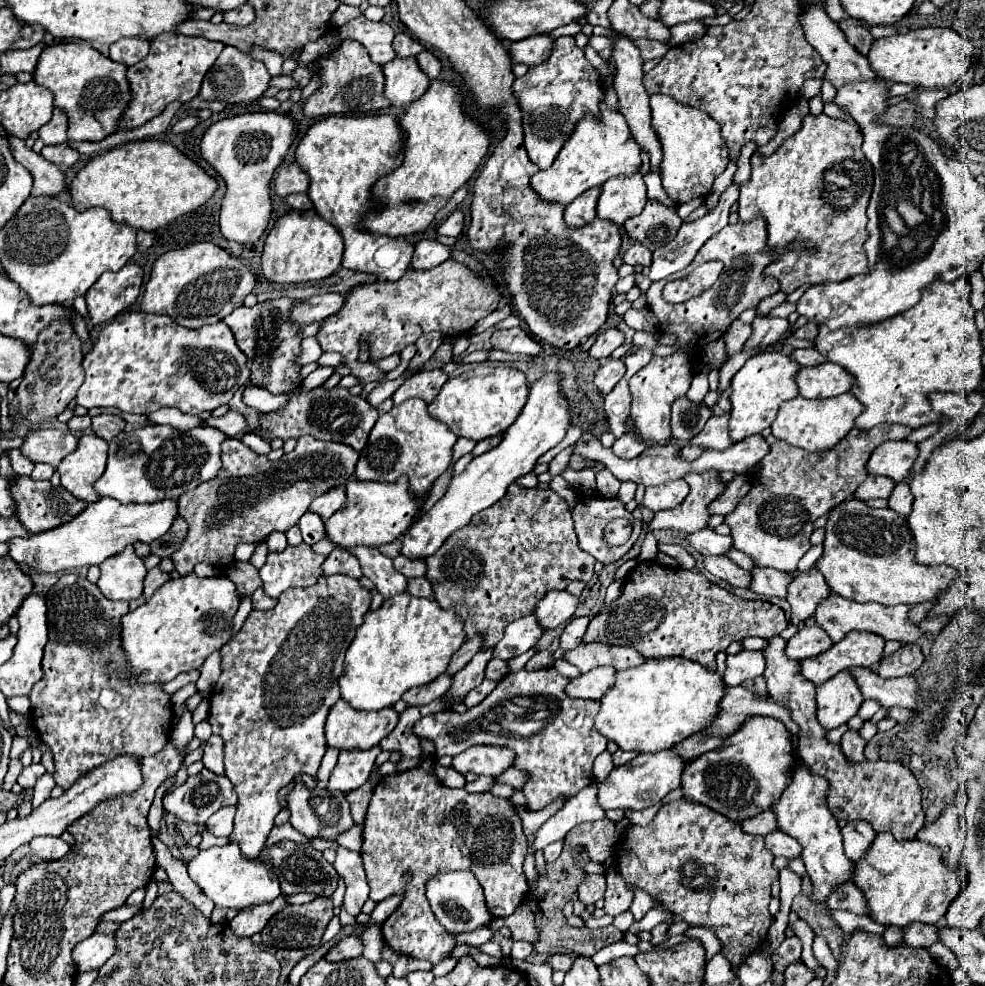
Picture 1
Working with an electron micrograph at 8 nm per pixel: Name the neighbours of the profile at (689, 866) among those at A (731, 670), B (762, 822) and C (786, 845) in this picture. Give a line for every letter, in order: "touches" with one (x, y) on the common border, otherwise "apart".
A: apart
B: touches (748, 833)
C: touches (767, 848)

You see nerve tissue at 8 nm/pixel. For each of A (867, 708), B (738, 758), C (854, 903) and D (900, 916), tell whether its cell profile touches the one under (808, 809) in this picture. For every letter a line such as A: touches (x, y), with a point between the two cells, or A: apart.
A: apart
B: touches (787, 786)
C: touches (835, 890)
D: touches (854, 872)

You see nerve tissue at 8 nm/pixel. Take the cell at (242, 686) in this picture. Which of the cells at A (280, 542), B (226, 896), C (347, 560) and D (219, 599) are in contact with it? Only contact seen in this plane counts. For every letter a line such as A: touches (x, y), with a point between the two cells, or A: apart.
A: apart
B: touches (242, 851)
C: touches (342, 574)
D: touches (224, 644)

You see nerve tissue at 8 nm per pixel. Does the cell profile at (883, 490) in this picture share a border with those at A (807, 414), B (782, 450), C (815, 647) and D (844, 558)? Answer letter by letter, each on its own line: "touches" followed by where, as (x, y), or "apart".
A: apart
B: touches (860, 485)
C: apart
D: touches (859, 498)

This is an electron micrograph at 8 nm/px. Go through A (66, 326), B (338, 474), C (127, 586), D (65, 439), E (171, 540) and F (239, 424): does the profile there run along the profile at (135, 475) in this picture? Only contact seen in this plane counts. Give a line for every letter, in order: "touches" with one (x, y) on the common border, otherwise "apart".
A: apart
B: touches (211, 478)
C: apart
D: apart
E: apart
F: touches (216, 428)

